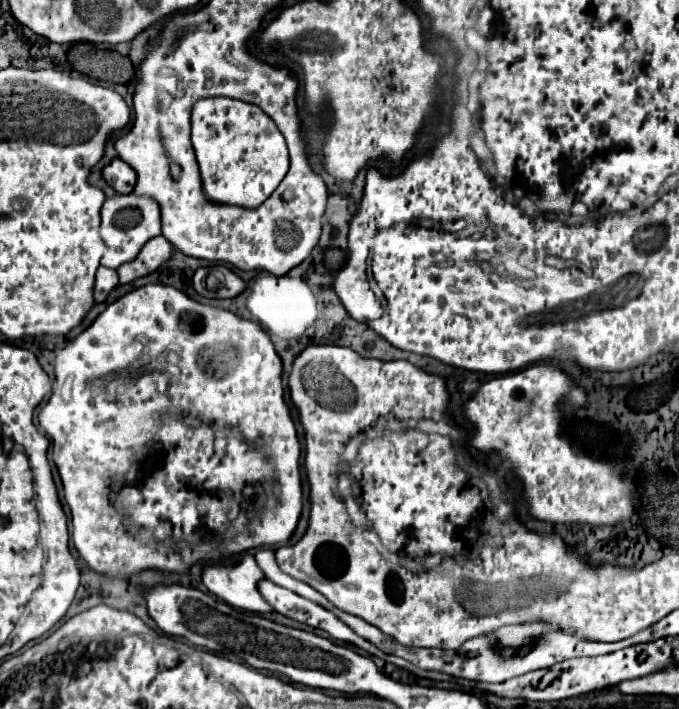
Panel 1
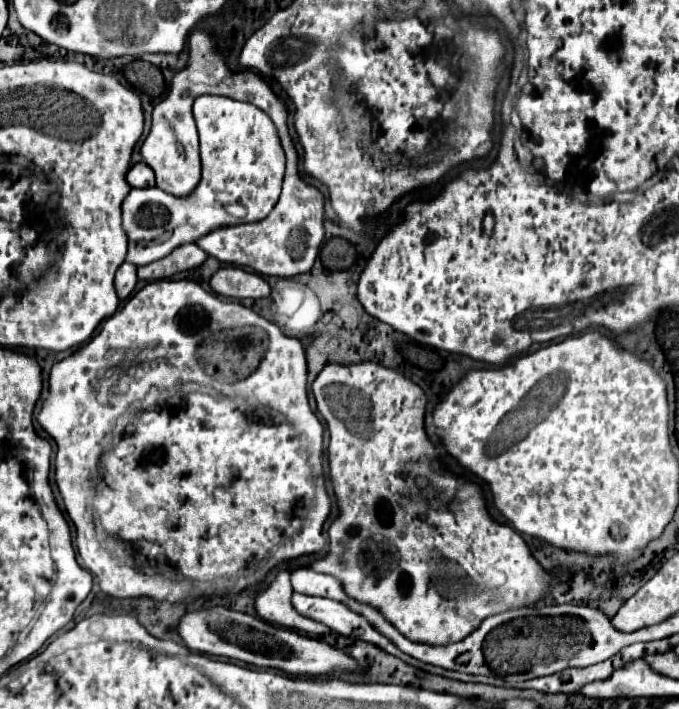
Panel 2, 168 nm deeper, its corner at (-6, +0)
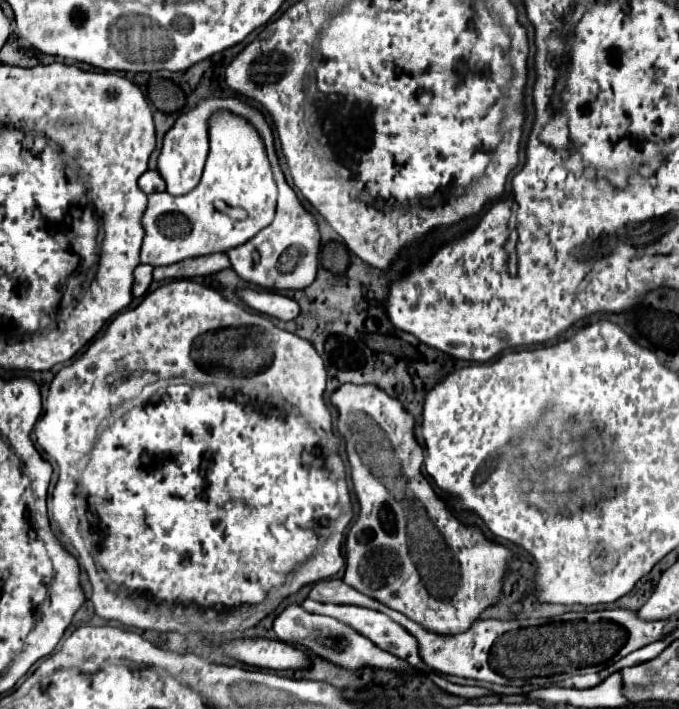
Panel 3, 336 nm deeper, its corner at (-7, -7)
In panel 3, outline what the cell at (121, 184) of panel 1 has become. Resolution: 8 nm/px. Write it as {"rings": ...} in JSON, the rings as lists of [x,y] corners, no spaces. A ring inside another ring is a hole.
{"rings":[[[145,171],[141,177],[139,177],[139,187],[143,193],[157,193],[157,191],[165,191],[163,187],[163,181],[159,179],[159,173],[157,171]]]}

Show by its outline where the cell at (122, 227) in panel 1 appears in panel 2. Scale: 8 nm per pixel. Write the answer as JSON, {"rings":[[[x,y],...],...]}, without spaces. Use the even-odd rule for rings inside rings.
{"rings":[[[200,96],[194,102],[200,134],[202,180],[192,194],[178,198],[160,188],[132,190],[122,204],[122,224],[128,234],[126,262],[144,266],[168,256],[182,244],[198,242],[210,230],[264,220],[280,196],[284,152],[274,124],[260,108],[224,96]]]}

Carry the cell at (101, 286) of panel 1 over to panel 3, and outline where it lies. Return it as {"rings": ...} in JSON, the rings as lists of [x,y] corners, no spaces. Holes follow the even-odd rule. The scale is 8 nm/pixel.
{"rings":[[[137,265],[133,271],[133,297],[141,297],[151,285],[151,265]]]}

